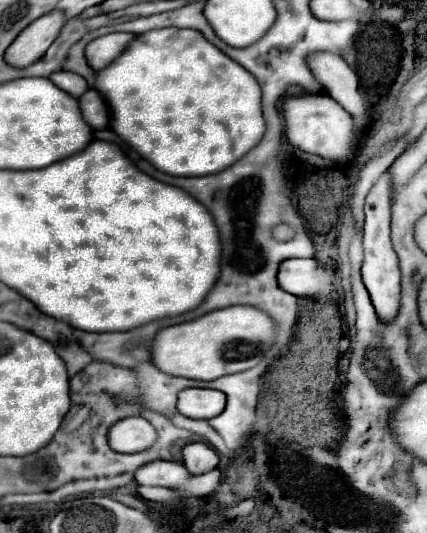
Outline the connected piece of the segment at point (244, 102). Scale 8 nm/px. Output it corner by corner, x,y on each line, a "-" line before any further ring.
165,27
165,29
151,29
151,31
145,31
145,33
137,35
133,39
133,43
129,43
129,47
113,63
109,63
109,67
97,71
95,89
101,93
101,97
109,105
109,111
111,111
109,127
131,149
135,149
143,159
147,159
155,169
159,169
163,173
169,173
169,175
189,175
189,177
193,177
193,175
219,173
219,171
231,167
233,163
237,163
249,149
253,149
261,141
261,137
265,133
265,121
263,121
263,115
261,115
261,87
257,87
257,79
253,79
253,75
249,75
249,71
245,71
237,61
233,61
233,59
225,57
221,51
217,51
217,47
213,47
195,29

